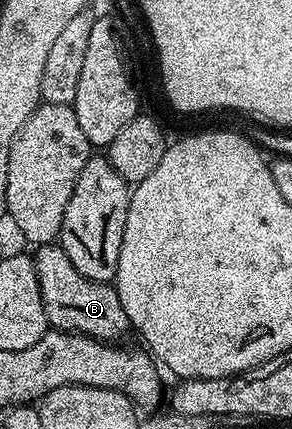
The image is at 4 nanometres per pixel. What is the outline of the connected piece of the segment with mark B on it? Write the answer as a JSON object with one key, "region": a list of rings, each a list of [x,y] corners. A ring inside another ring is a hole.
{"region":[[[51,243],[41,246],[33,254],[33,259],[40,283],[40,293],[44,299],[46,319],[53,328],[60,329],[63,333],[79,333],[80,335],[95,337],[97,341],[109,341],[111,343],[121,342],[125,338],[122,336],[131,332],[128,315],[124,315],[124,307],[120,307],[118,290],[114,288],[113,284],[105,281],[93,281],[80,275],[80,271],[76,271],[76,267],[72,267],[72,259],[68,259],[68,255],[62,249],[61,244]]]}

